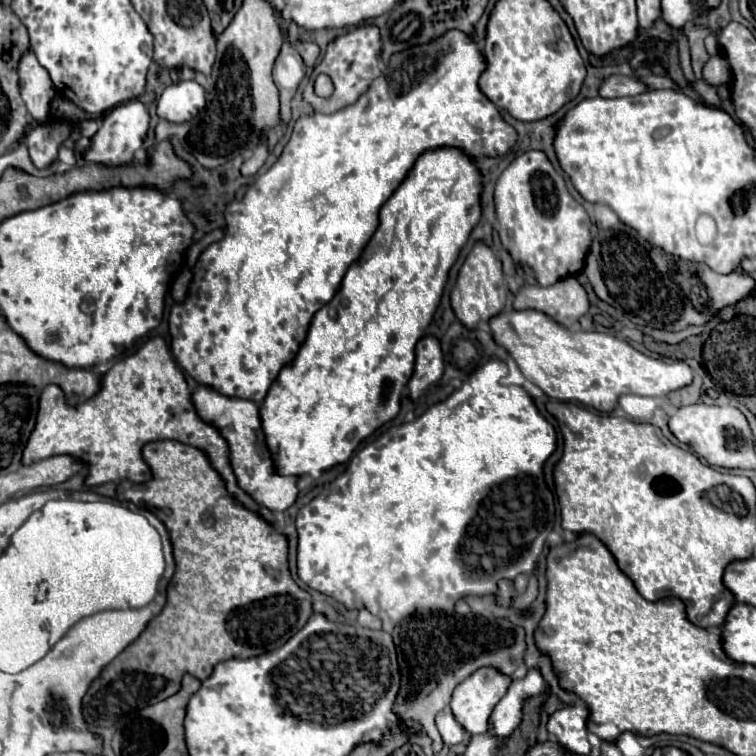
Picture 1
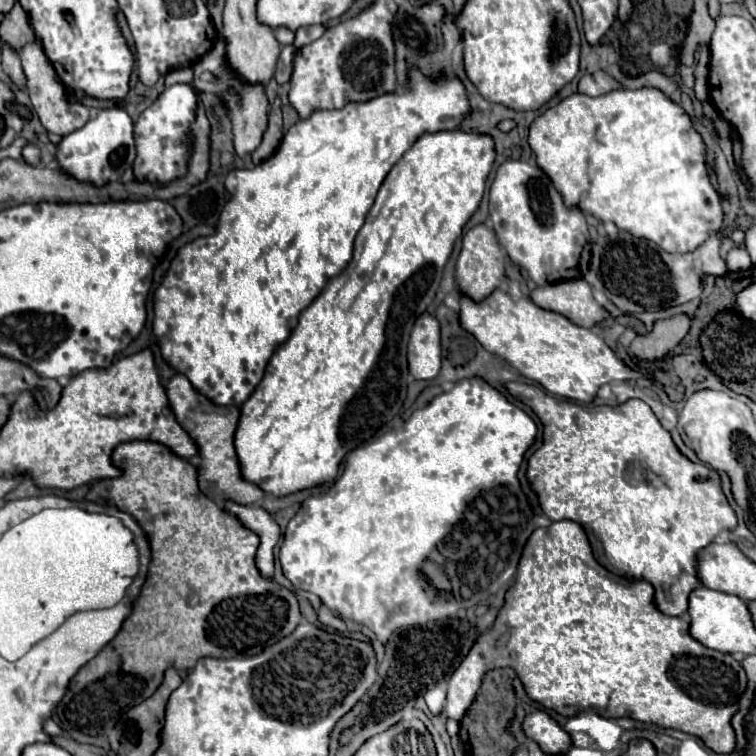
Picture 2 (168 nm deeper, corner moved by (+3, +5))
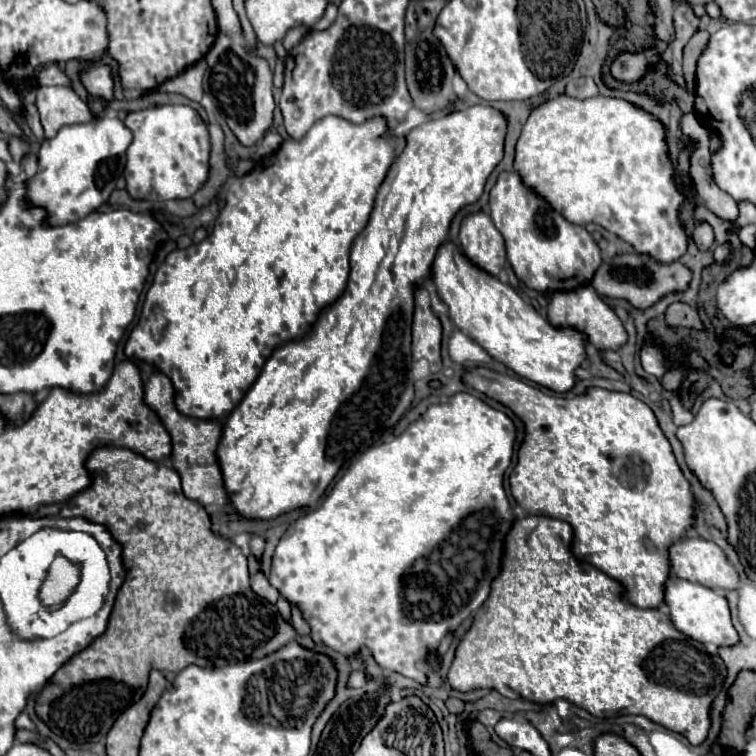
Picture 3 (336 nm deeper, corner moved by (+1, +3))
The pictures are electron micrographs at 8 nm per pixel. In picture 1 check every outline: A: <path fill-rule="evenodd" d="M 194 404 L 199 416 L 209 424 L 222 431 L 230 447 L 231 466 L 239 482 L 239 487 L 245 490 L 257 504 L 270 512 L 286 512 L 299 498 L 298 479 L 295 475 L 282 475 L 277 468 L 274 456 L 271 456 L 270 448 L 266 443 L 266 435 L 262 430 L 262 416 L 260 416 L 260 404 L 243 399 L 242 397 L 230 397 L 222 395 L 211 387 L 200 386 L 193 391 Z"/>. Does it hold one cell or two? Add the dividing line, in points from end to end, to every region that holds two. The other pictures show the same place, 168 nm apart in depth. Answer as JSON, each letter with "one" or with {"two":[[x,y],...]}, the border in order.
{"A":"one"}

